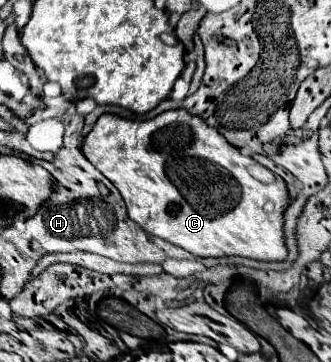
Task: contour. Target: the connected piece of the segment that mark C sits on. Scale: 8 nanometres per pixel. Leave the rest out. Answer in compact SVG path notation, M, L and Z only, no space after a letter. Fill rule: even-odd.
M173 109L173 111L165 111L161 115L157 115L155 119L149 121L129 121L129 119L121 119L117 115L101 115L97 119L97 123L93 125L93 129L89 131L89 135L83 141L83 155L117 187L117 191L121 193L127 211L129 211L129 219L135 221L143 231L147 231L153 237L165 239L169 243L175 243L183 249L187 249L189 253L193 253L195 257L227 257L227 255L239 255L239 257L249 257L249 259L257 259L257 261L285 261L287 259L287 247L285 247L285 233L283 233L283 225L285 225L285 211L291 203L289 197L289 189L287 183L277 175L273 183L261 183L257 181L251 173L249 167L255 165L255 161L251 157L241 155L239 149L235 149L233 145L227 143L227 139L213 127L209 127L201 117L191 115L185 109ZM271 201L273 203L273 211L265 211L265 203Z

